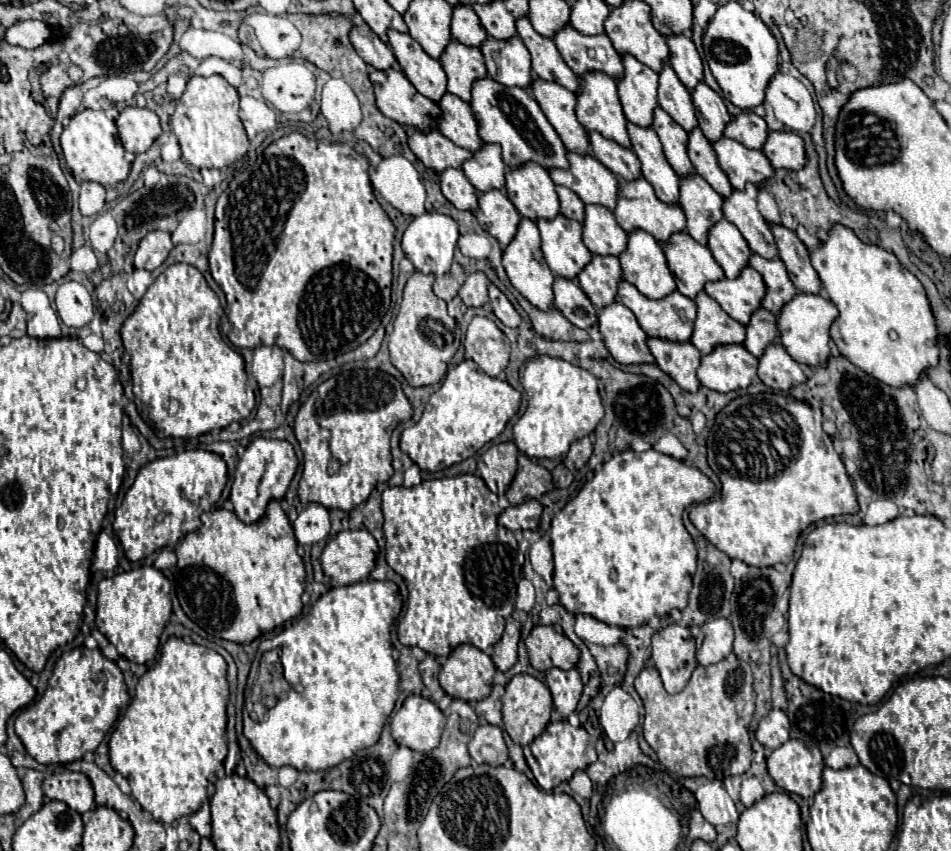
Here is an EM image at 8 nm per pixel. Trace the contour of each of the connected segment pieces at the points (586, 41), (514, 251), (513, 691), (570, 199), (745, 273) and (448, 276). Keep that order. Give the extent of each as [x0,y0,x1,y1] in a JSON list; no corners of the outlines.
[[552,24,622,78],[502,218,554,310],[502,674,552,758],[556,186,584,222],[704,266,766,326],[434,262,466,302]]

